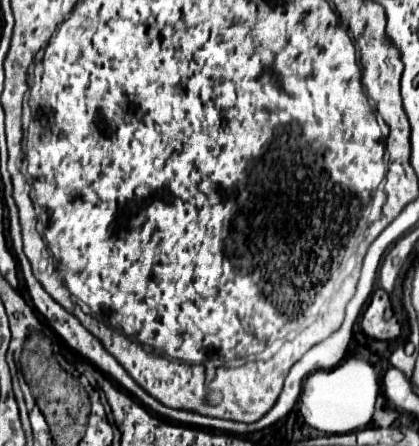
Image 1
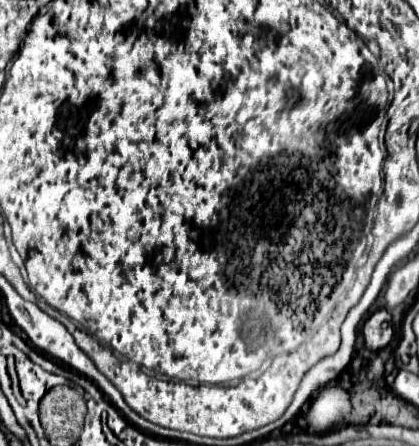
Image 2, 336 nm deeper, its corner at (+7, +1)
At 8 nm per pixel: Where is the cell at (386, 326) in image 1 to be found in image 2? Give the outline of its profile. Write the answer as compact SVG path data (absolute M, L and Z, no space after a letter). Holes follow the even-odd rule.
M381 308L377 312L373 312L365 324L363 324L363 340L365 340L365 348L371 352L377 352L381 348L385 348L391 338L393 338L393 328L391 328L391 314Z

